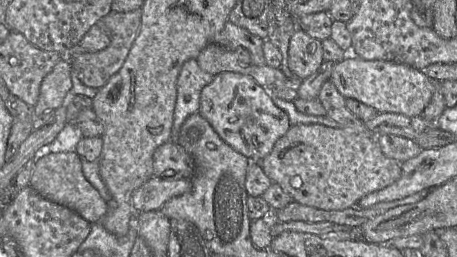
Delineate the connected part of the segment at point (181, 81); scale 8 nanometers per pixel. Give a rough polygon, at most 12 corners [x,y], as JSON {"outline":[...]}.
{"outline":[[194,59],[183,64],[171,141],[200,112],[201,91],[214,80]]}

